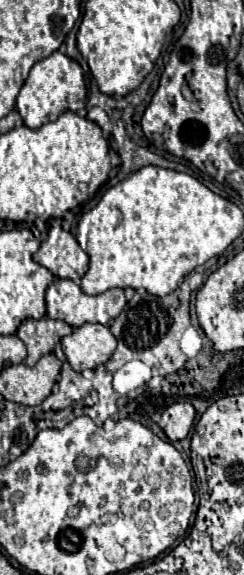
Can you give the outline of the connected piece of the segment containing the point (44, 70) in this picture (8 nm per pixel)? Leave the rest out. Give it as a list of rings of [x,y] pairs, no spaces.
[[[54,52],[48,58],[36,62],[16,98],[16,110],[20,112],[28,128],[40,128],[46,122],[54,122],[64,110],[80,112],[86,106],[86,84],[82,68],[76,60],[68,58],[62,52]]]

